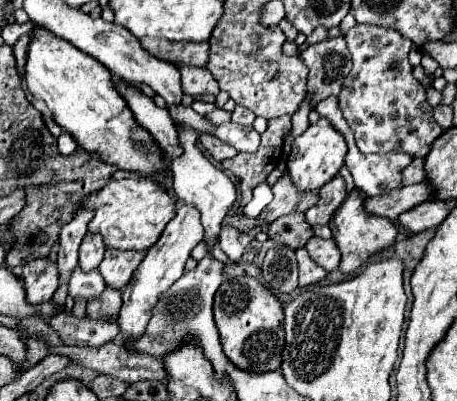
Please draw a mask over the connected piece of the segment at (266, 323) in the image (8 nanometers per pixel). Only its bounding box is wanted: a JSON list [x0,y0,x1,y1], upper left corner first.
[213,276,285,374]

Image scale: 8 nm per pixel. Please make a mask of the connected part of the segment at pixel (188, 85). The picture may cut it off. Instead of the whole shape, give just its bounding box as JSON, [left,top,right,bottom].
[179,64,219,96]

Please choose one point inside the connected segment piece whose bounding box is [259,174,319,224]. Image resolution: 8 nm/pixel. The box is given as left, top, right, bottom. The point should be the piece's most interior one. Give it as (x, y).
(287, 199)

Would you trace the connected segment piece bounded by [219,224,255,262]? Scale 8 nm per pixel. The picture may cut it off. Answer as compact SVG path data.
M223 224L221 234L219 234L219 244L221 244L221 250L229 256L231 262L239 262L243 252L245 252L245 246L251 242L251 238L255 238L255 232L241 234L233 226Z

